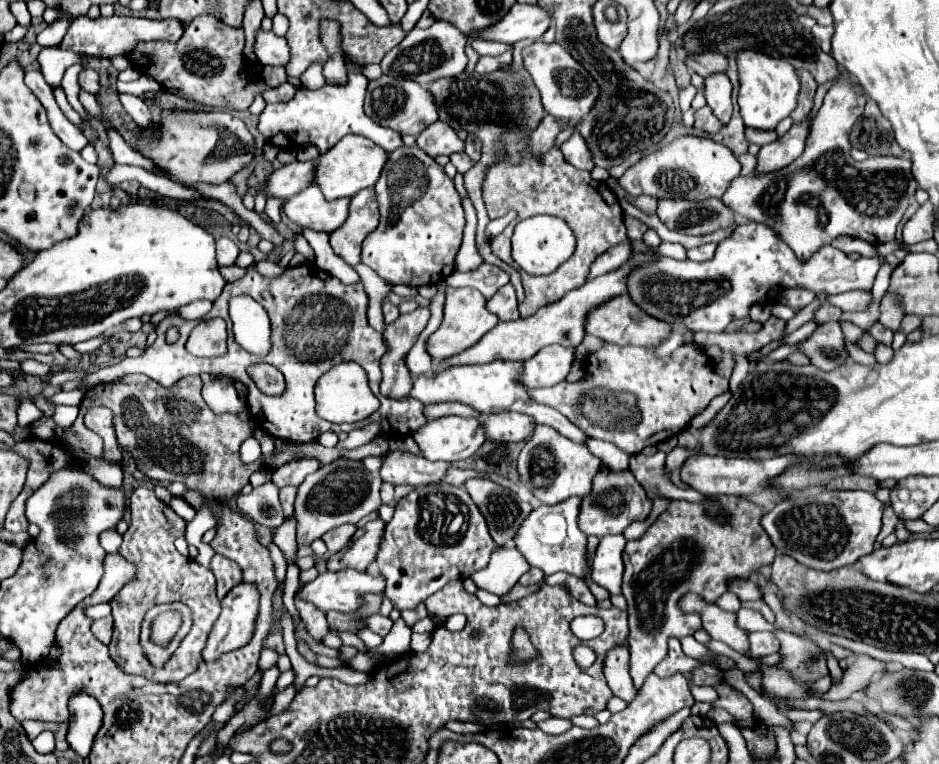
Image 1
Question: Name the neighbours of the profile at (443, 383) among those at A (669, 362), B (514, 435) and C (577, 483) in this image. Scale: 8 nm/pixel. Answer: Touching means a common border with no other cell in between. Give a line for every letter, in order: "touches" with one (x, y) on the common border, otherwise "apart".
A: touches (560, 413)
B: touches (512, 411)
C: touches (559, 433)

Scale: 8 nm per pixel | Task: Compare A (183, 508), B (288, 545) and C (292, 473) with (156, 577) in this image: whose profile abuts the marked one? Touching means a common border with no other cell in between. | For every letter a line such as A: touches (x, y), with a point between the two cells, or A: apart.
A: touches (176, 512)
B: apart
C: apart

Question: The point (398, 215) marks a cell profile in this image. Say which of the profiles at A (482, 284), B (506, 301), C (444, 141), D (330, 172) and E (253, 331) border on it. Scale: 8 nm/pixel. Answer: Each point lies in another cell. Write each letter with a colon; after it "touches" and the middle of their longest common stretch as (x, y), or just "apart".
A: touches (449, 275)
B: apart
C: touches (425, 151)
D: touches (382, 169)
E: apart

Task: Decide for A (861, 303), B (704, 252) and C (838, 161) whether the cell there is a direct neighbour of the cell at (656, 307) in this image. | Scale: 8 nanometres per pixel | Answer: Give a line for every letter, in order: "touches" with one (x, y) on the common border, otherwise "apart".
A: touches (850, 290)
B: touches (705, 259)
C: touches (784, 242)

